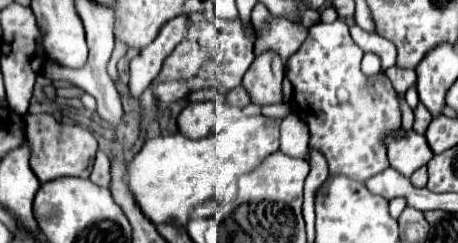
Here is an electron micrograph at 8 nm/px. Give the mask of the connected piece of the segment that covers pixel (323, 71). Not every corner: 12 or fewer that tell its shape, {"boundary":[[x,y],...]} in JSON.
{"boundary":[[348,24],[288,58],[292,110],[330,176],[390,166],[400,94],[362,74]]}

